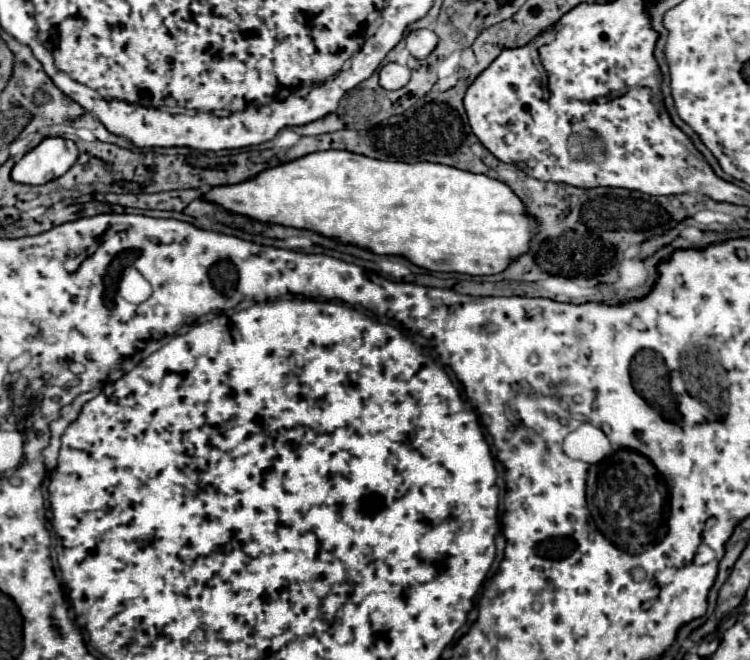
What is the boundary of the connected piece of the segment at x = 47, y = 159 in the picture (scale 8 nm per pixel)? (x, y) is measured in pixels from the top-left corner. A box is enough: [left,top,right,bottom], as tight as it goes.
[12,138,78,184]

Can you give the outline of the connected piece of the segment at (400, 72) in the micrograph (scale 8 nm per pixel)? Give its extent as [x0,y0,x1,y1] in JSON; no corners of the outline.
[380,64,410,90]

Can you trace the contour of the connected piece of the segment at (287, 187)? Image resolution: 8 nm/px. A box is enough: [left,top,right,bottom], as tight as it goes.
[202,150,534,276]

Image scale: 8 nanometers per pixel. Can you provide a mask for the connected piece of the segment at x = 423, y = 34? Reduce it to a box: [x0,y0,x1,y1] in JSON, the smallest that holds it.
[406,30,438,58]

